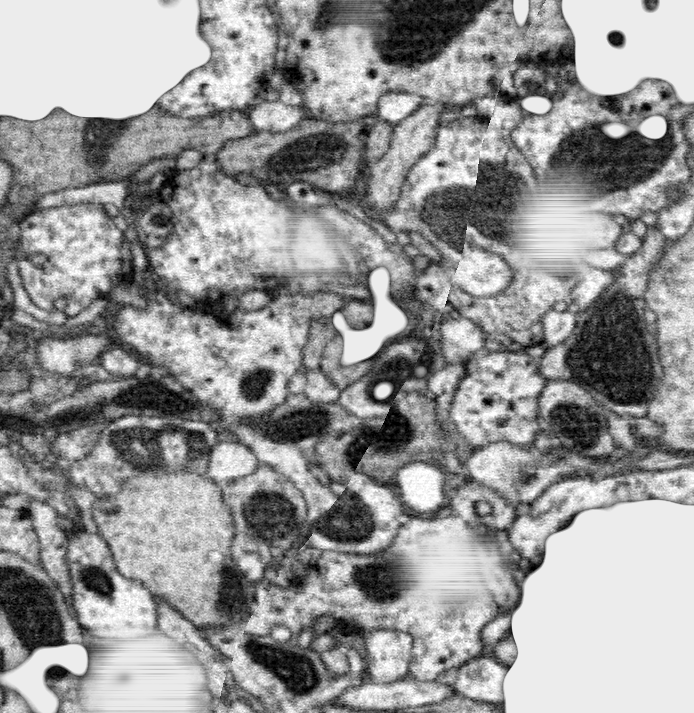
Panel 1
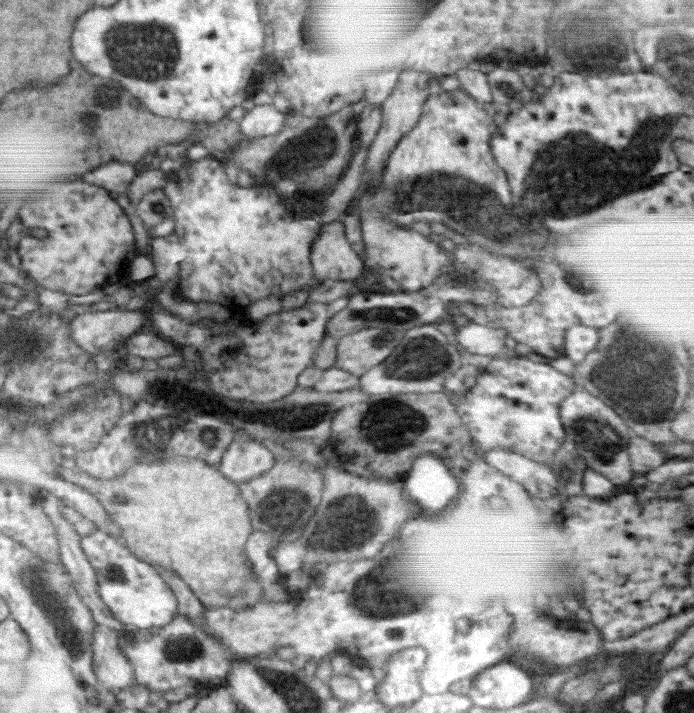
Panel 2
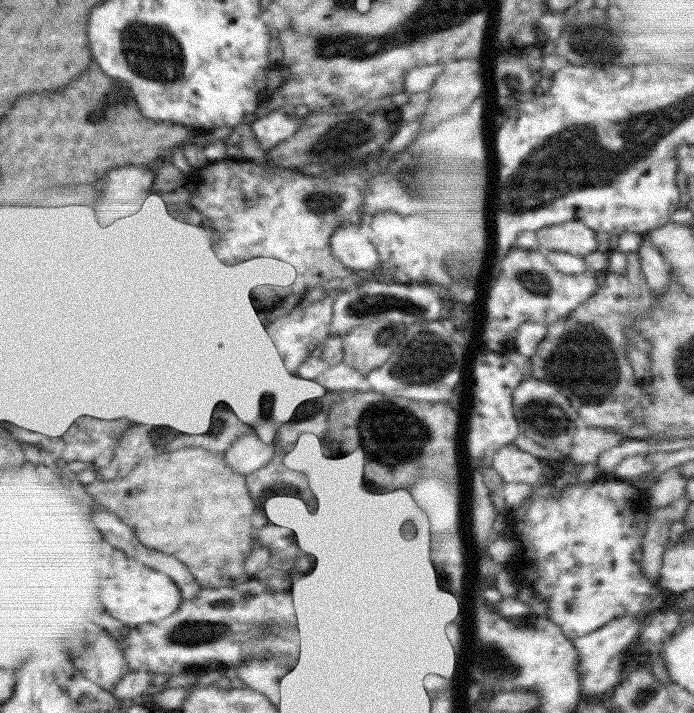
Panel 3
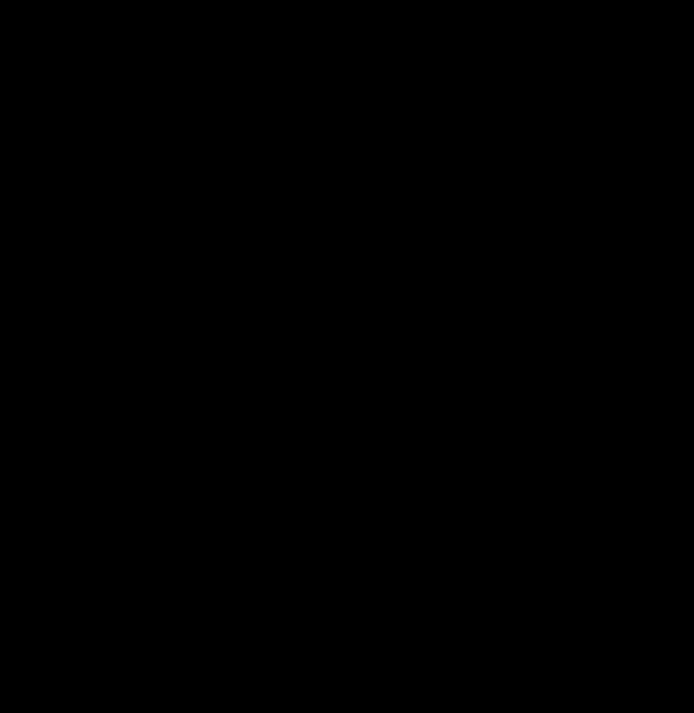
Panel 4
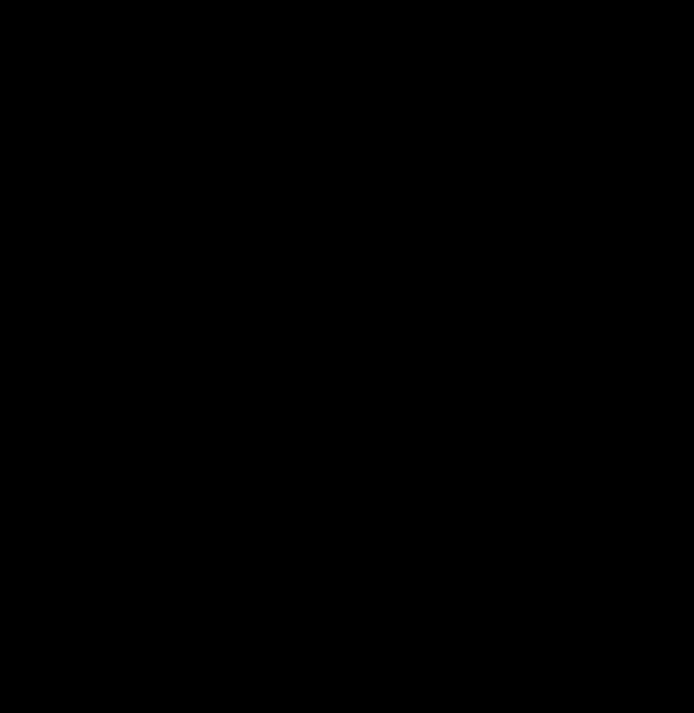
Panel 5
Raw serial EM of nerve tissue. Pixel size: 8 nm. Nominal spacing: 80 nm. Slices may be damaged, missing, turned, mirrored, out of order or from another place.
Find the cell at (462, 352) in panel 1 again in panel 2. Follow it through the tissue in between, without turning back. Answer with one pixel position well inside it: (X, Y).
(478, 340)

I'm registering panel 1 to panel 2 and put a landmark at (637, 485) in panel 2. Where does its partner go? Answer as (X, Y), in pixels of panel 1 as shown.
(619, 469)

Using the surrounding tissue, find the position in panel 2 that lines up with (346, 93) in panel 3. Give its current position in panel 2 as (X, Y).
(320, 94)

